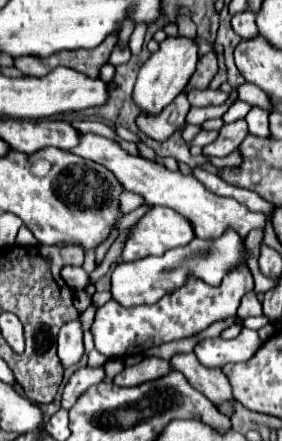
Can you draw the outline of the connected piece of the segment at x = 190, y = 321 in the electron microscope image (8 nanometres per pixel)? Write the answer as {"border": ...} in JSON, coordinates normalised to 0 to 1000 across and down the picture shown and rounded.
{"border":[[[872,605],[872,610],[844,610],[844,619],[809,619],[801,637],[787,637],[773,655],[745,646],[716,646],[716,637],[674,637],[674,646],[652,646],[617,664],[589,664],[589,673],[574,673],[560,692],[433,696],[418,683],[390,678],[376,692],[348,701],[326,732],[340,791],[383,814],[426,814],[468,800],[475,805],[504,800],[518,787],[681,764],[723,751],[759,728],[837,714],[858,669],[879,664],[887,655],[901,655],[901,633]]]}

